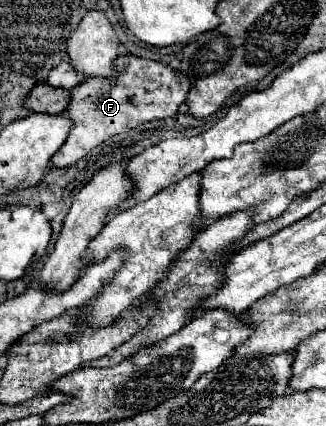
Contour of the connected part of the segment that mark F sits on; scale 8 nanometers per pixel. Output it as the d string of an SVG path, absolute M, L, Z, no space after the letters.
M119 55L115 61L119 69L119 79L103 79L103 77L89 77L83 85L77 85L71 91L71 105L67 107L67 117L75 123L63 147L55 153L53 163L55 167L67 167L85 157L91 149L101 145L113 135L127 133L129 129L171 117L179 111L179 107L187 101L187 93L191 89L191 77L185 73L173 71L169 65L141 59L135 55Z

